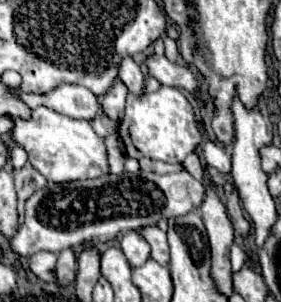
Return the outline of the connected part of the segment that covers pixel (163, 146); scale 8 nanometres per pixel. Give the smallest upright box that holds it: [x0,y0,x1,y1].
[120,85,204,163]

